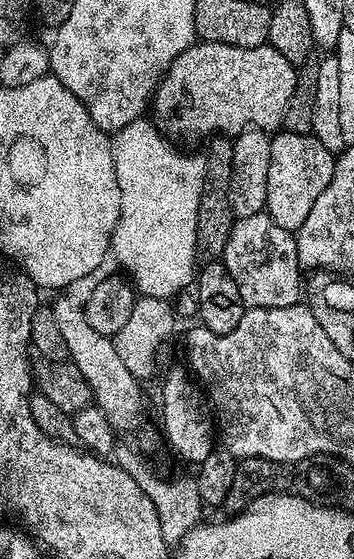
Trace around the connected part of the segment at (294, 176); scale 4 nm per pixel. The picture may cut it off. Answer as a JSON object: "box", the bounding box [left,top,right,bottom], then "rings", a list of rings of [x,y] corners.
{"box":[266,130,336,232],"rings":[[[283,130],[271,139],[269,152],[269,184],[267,185],[266,214],[281,228],[298,232],[301,224],[305,224],[305,216],[309,216],[313,203],[321,192],[333,180],[336,155],[312,133],[298,135]]]}

